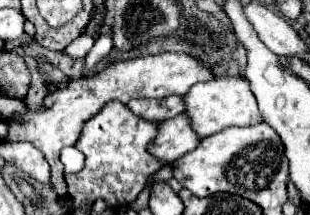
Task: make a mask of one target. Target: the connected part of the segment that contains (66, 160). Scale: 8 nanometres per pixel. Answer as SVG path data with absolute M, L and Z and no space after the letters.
M74 146L63 148L60 160L64 165L65 173L78 172L84 167L84 155Z

